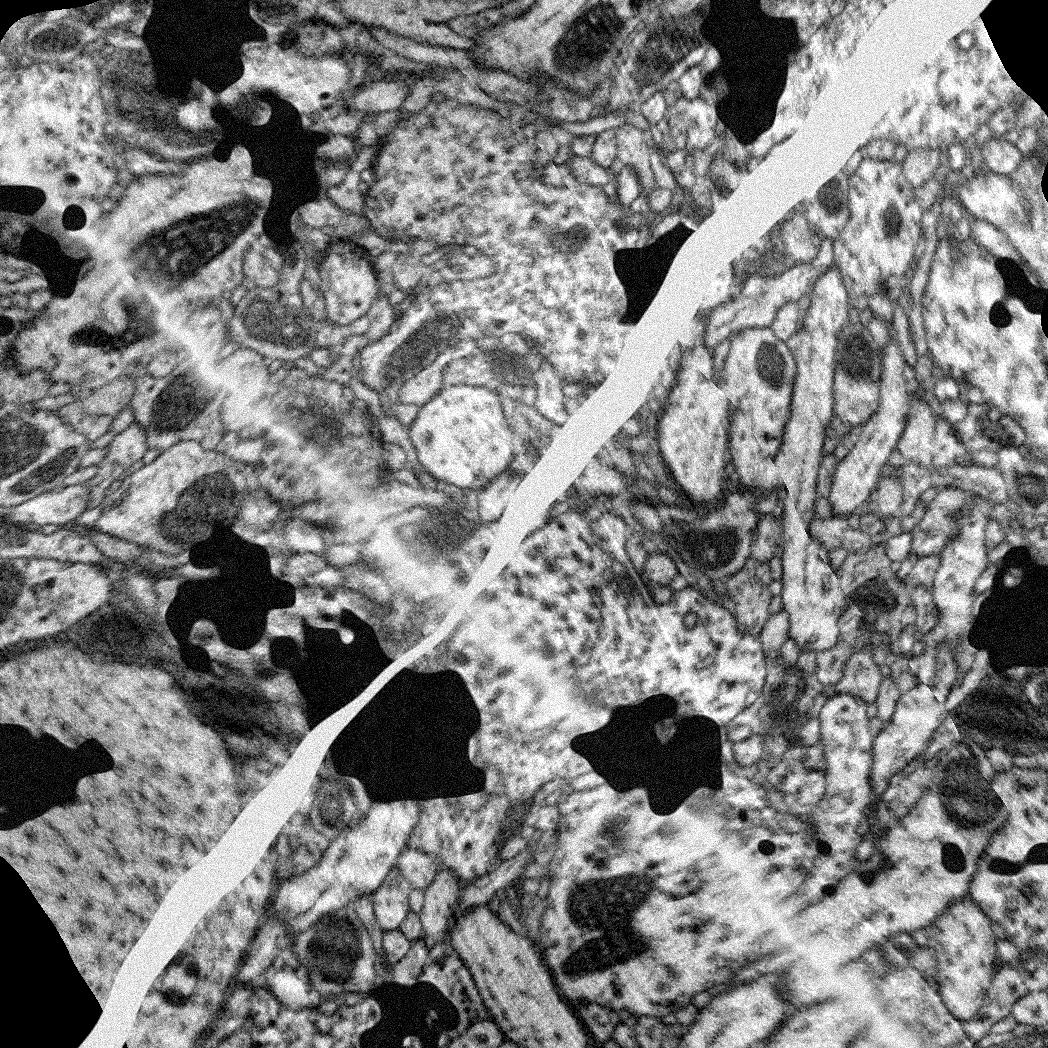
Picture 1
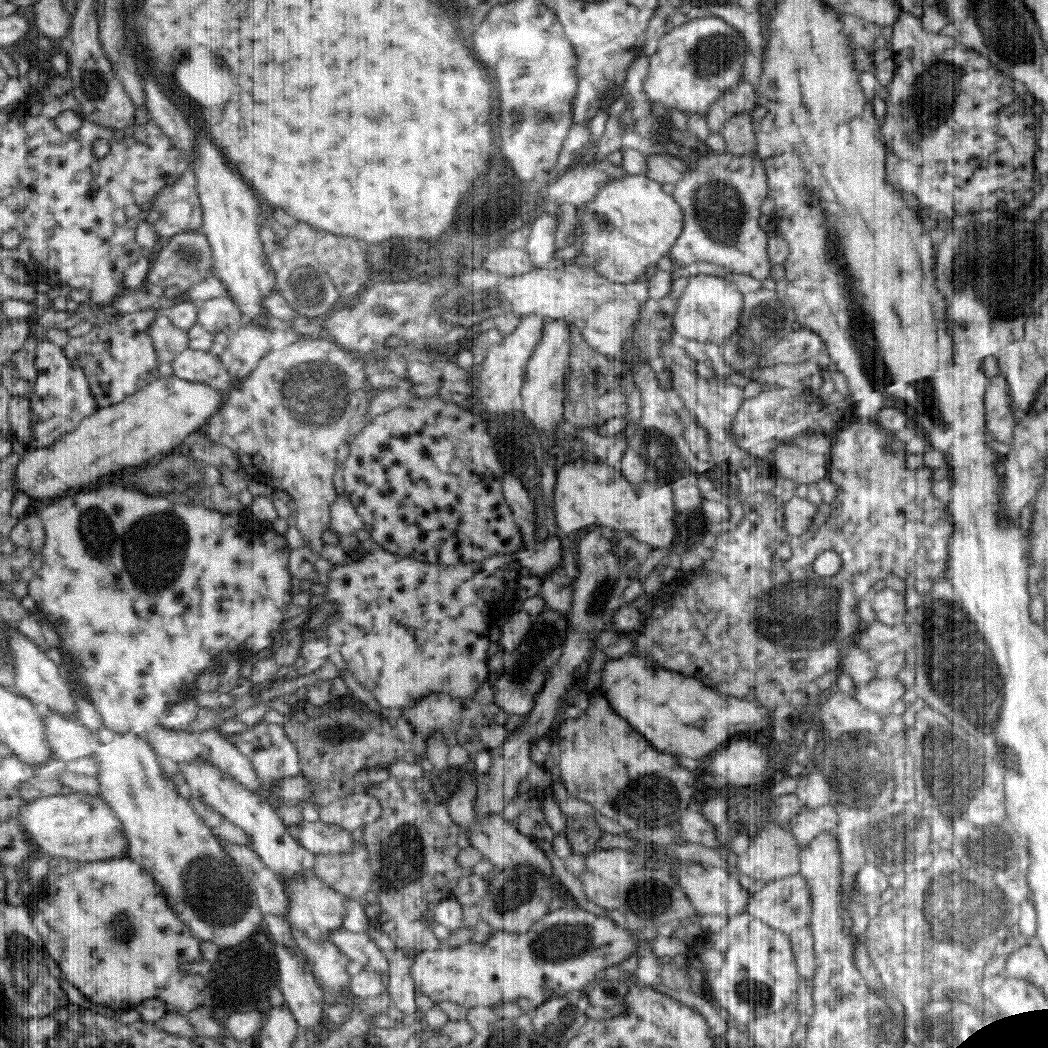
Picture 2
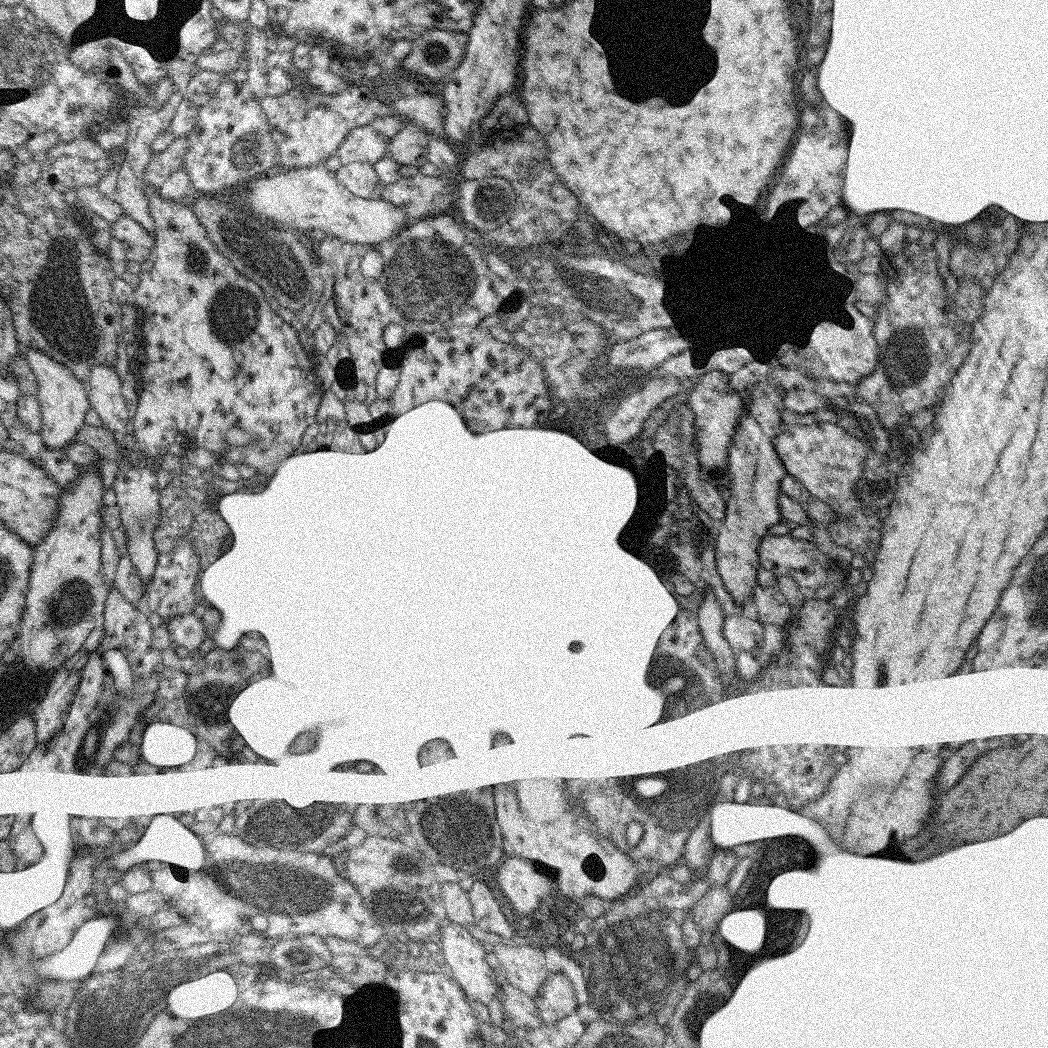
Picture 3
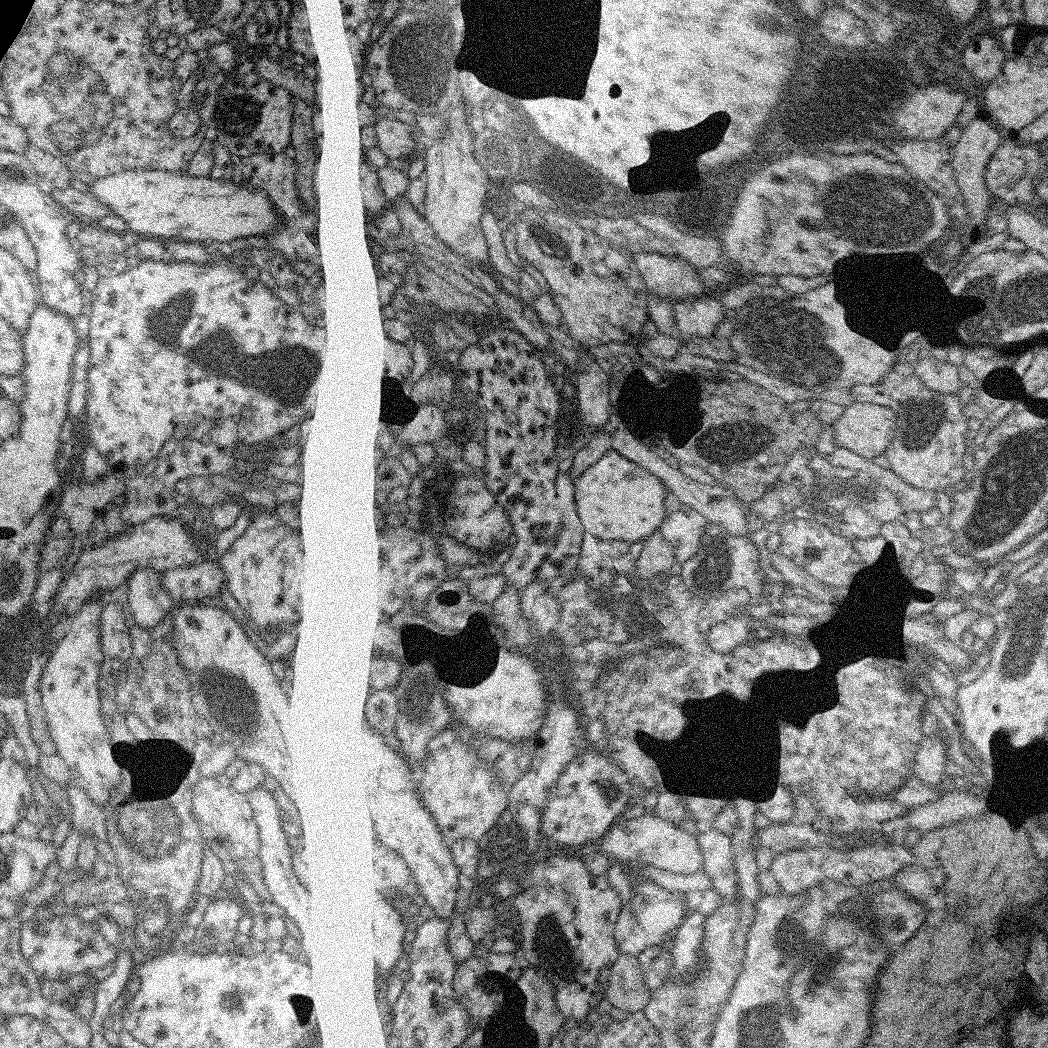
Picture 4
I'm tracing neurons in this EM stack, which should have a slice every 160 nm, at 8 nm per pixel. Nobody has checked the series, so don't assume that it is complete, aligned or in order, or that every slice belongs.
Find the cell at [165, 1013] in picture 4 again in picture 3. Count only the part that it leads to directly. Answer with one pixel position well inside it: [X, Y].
[244, 1038]

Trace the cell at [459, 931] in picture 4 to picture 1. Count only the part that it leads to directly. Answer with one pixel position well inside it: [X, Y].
[758, 301]

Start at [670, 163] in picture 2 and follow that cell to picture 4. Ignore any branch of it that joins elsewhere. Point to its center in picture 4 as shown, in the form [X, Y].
[939, 377]

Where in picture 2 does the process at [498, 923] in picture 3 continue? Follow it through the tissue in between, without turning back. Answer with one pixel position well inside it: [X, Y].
[695, 829]

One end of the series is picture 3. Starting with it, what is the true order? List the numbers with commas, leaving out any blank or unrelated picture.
3, 2, 1, 4

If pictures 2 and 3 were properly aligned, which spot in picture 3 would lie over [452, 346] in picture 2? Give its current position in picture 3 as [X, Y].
[572, 318]

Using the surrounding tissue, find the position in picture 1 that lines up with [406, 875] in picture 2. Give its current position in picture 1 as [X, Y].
[878, 589]

